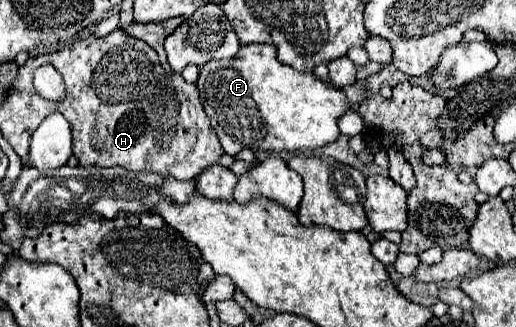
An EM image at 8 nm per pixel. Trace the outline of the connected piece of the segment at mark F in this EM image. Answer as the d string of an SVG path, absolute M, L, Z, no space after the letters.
M249 43L239 53L225 61L209 61L201 67L197 89L201 103L211 119L221 147L227 155L237 155L241 149L263 149L263 151L311 151L329 145L341 137L337 127L339 117L349 109L347 95L333 87L329 81L317 79L313 73L301 73L285 63L277 61L277 47L265 43Z

